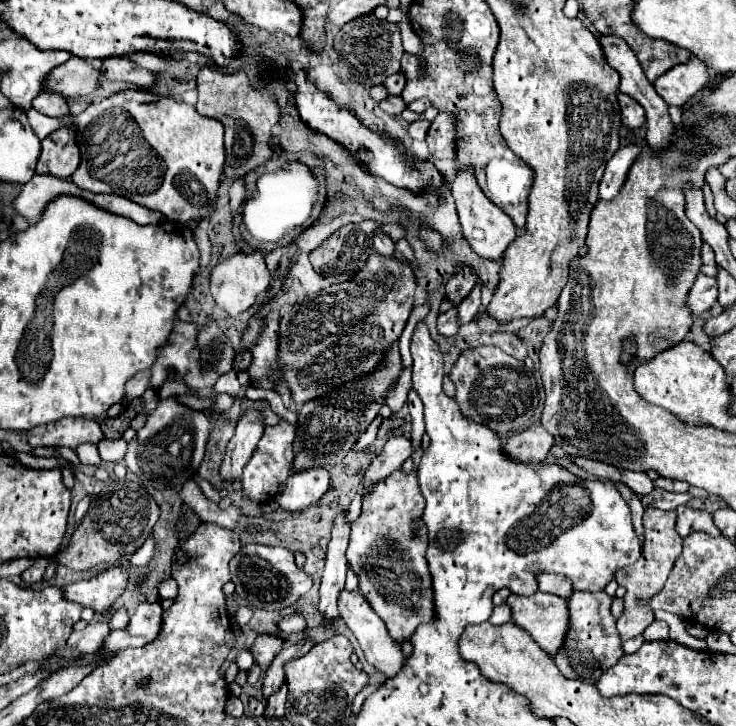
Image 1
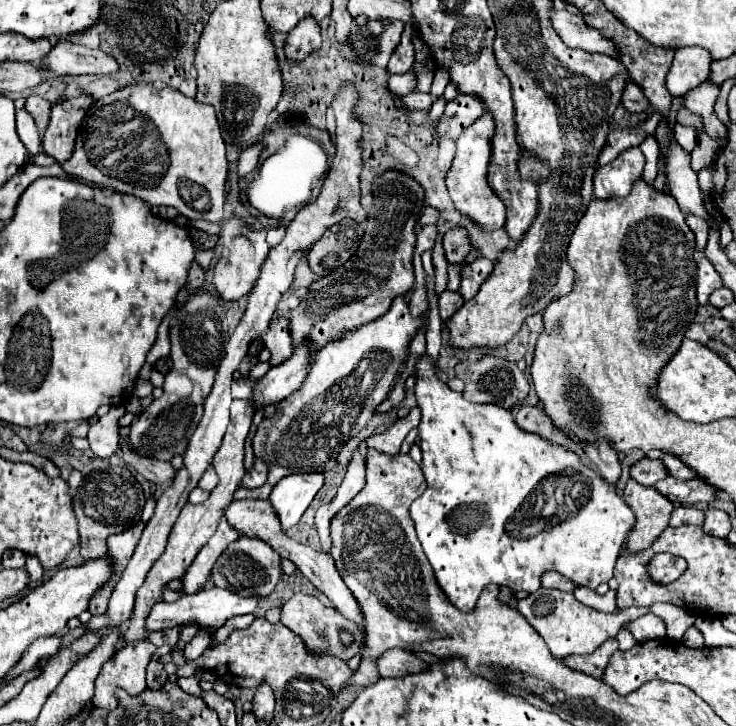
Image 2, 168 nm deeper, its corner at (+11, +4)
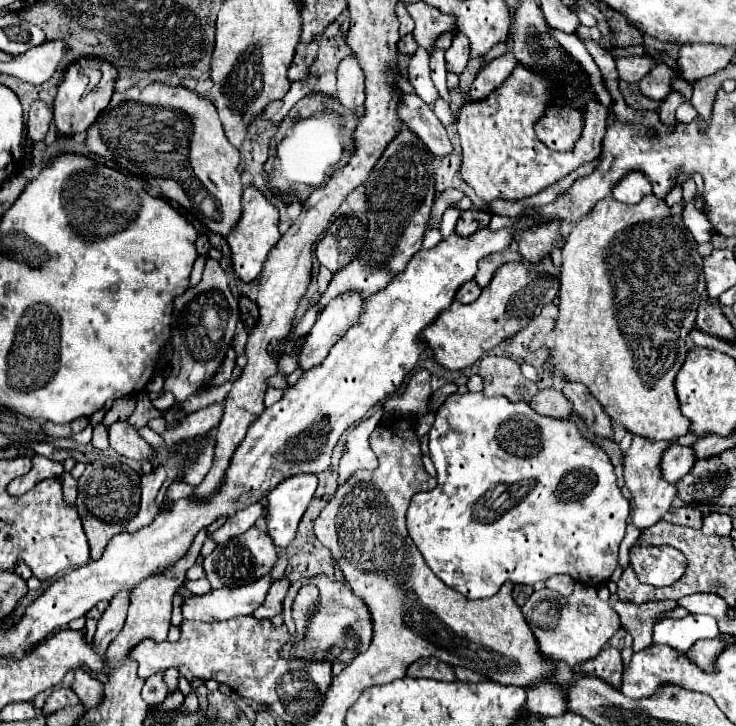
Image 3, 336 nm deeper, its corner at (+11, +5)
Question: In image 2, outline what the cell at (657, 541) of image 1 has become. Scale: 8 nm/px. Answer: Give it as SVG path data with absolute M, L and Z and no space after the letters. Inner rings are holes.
M628 479L626 483L624 501L636 517L636 525L628 541L628 551L642 551L668 527L674 505L654 487L644 487L634 479Z

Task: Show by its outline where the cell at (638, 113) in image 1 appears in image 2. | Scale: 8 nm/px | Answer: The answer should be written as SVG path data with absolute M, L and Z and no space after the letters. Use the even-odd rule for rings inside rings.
M628 81L626 83L626 89L624 89L624 95L622 95L622 103L628 111L634 111L634 113L640 113L640 111L646 111L650 107L646 95L642 93L642 87L636 85L634 81Z

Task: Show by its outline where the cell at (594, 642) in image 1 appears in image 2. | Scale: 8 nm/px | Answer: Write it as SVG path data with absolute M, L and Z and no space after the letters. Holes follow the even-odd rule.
M608 639L604 641L592 655L570 655L568 659L564 659L564 665L576 669L576 671L584 671L596 679L600 679L604 675L604 669L610 661L610 657L614 655L614 651L618 649L618 641L616 639Z

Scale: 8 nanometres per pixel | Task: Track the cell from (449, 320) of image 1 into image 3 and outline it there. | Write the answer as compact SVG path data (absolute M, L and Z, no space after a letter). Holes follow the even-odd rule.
M472 280L472 282L466 282L464 286L460 286L460 290L456 292L456 298L454 300L460 302L460 304L470 304L470 302L474 302L478 298L478 294L480 294L480 288Z

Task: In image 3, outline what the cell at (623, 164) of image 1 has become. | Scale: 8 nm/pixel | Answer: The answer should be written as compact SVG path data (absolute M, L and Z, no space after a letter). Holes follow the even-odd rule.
M638 170L638 172L626 174L622 182L616 182L616 188L612 188L612 198L624 204L636 204L644 194L650 194L650 192L652 192L650 182Z

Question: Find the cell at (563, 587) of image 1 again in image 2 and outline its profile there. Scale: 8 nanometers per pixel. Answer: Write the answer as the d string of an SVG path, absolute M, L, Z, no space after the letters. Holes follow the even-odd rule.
M556 571L544 573L542 587L552 587L552 589L560 589L560 591L574 591L574 583Z

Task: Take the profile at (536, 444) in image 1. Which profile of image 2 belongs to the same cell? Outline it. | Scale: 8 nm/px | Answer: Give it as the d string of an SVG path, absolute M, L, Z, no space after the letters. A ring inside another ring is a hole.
M520 407L516 413L516 423L524 427L524 431L544 435L544 439L550 439L552 431L556 429L556 425L542 407Z

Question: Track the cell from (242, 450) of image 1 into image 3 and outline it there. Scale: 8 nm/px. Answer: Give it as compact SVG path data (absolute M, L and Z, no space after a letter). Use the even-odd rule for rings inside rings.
M348 292L332 300L316 318L312 330L304 336L298 350L298 366L306 372L312 366L318 366L336 340L356 322L362 312L364 300L358 292Z

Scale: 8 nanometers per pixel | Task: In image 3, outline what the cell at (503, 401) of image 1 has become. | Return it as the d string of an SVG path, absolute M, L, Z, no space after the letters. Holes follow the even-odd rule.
M484 356L478 366L484 380L484 396L504 396L510 402L528 402L536 392L536 384L526 380L520 366L506 356Z

